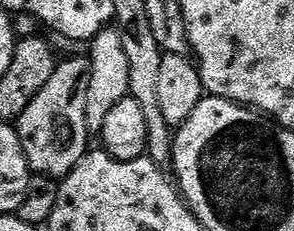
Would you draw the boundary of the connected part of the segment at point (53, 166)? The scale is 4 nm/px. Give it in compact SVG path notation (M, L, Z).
M87 56L61 60L46 87L34 95L34 103L22 111L18 122L22 151L26 151L33 174L63 179L70 171L74 171L77 163L89 152L90 134L86 119L86 91L89 87L90 63Z

